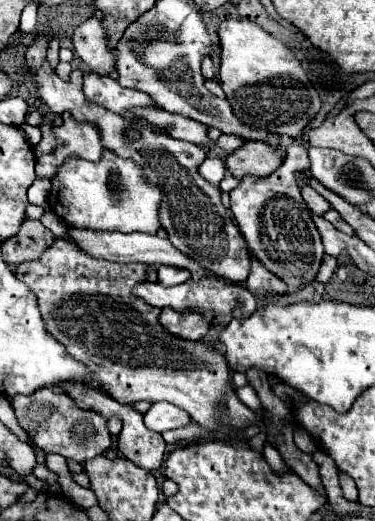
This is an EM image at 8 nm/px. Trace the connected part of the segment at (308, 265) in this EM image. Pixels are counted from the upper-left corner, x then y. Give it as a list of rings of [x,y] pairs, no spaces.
[[[291,145],[287,147],[287,157],[283,165],[273,175],[245,175],[239,185],[229,193],[231,211],[249,249],[273,275],[281,277],[289,287],[301,287],[311,283],[323,261],[323,243],[319,231],[295,181],[295,171],[307,167],[307,149],[301,145]]]

